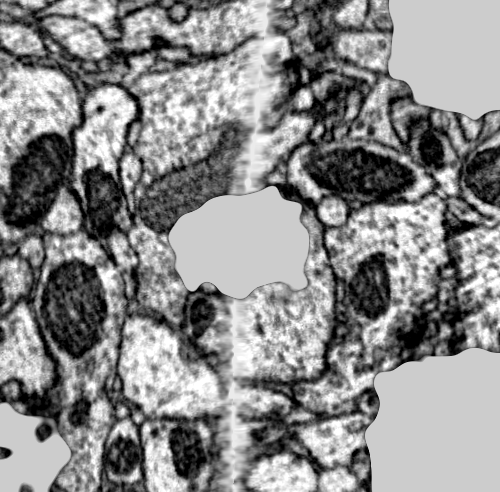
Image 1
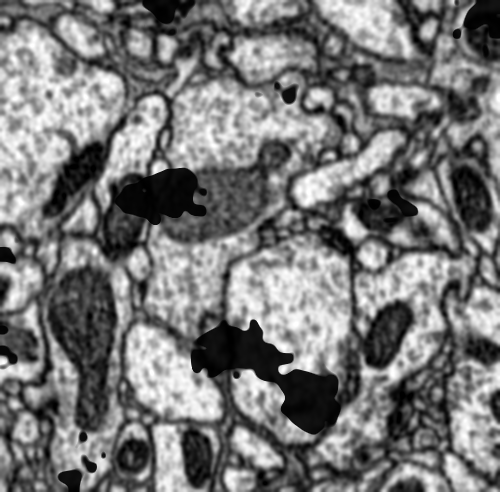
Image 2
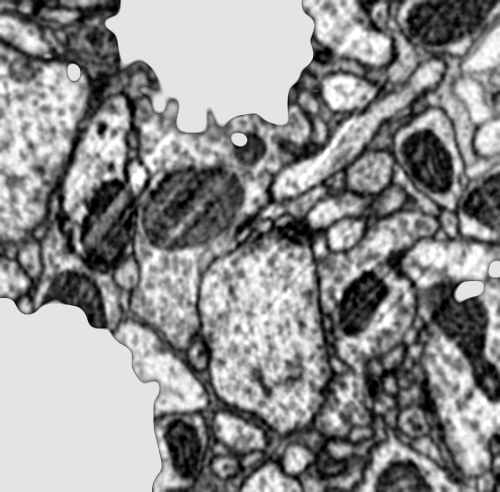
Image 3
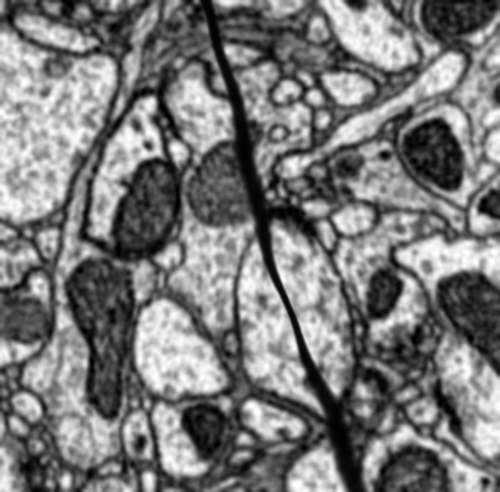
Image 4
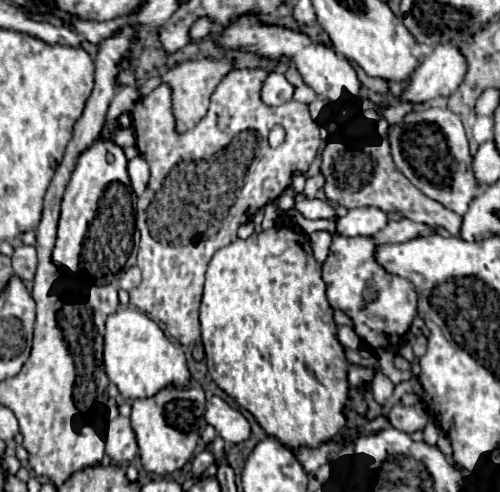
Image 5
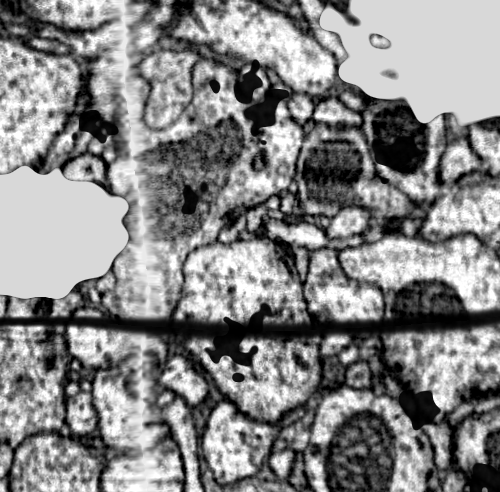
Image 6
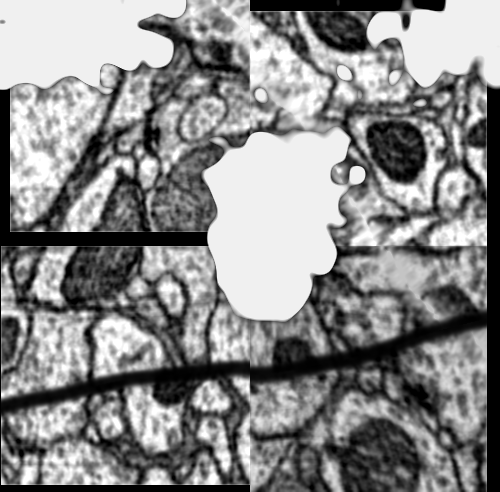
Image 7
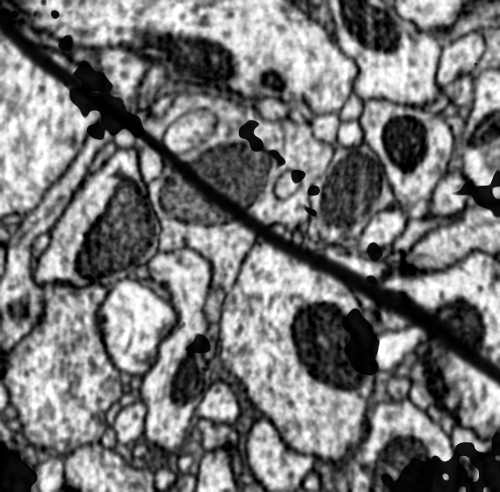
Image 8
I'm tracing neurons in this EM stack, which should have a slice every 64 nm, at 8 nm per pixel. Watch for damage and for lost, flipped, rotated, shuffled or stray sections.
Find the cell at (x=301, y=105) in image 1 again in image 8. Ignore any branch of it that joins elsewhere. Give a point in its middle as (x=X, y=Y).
(x=326, y=128)

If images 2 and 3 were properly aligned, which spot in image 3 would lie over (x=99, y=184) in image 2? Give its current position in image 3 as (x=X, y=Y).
(x=71, y=194)

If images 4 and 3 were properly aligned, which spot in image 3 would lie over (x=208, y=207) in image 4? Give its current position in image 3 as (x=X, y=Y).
(x=162, y=232)

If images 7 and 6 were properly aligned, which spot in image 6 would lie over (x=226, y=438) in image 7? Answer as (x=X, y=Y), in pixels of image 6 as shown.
(x=192, y=420)

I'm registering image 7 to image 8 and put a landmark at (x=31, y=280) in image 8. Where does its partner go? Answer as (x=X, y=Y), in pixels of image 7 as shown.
(x=12, y=309)

